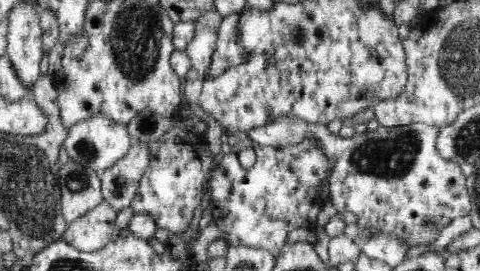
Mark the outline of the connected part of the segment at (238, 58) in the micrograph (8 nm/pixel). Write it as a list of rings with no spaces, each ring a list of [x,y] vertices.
[[[229,16],[223,19],[210,67],[205,71],[202,79],[220,77],[222,72],[236,68],[246,61],[246,54],[238,46],[238,28],[236,28],[238,16]]]

